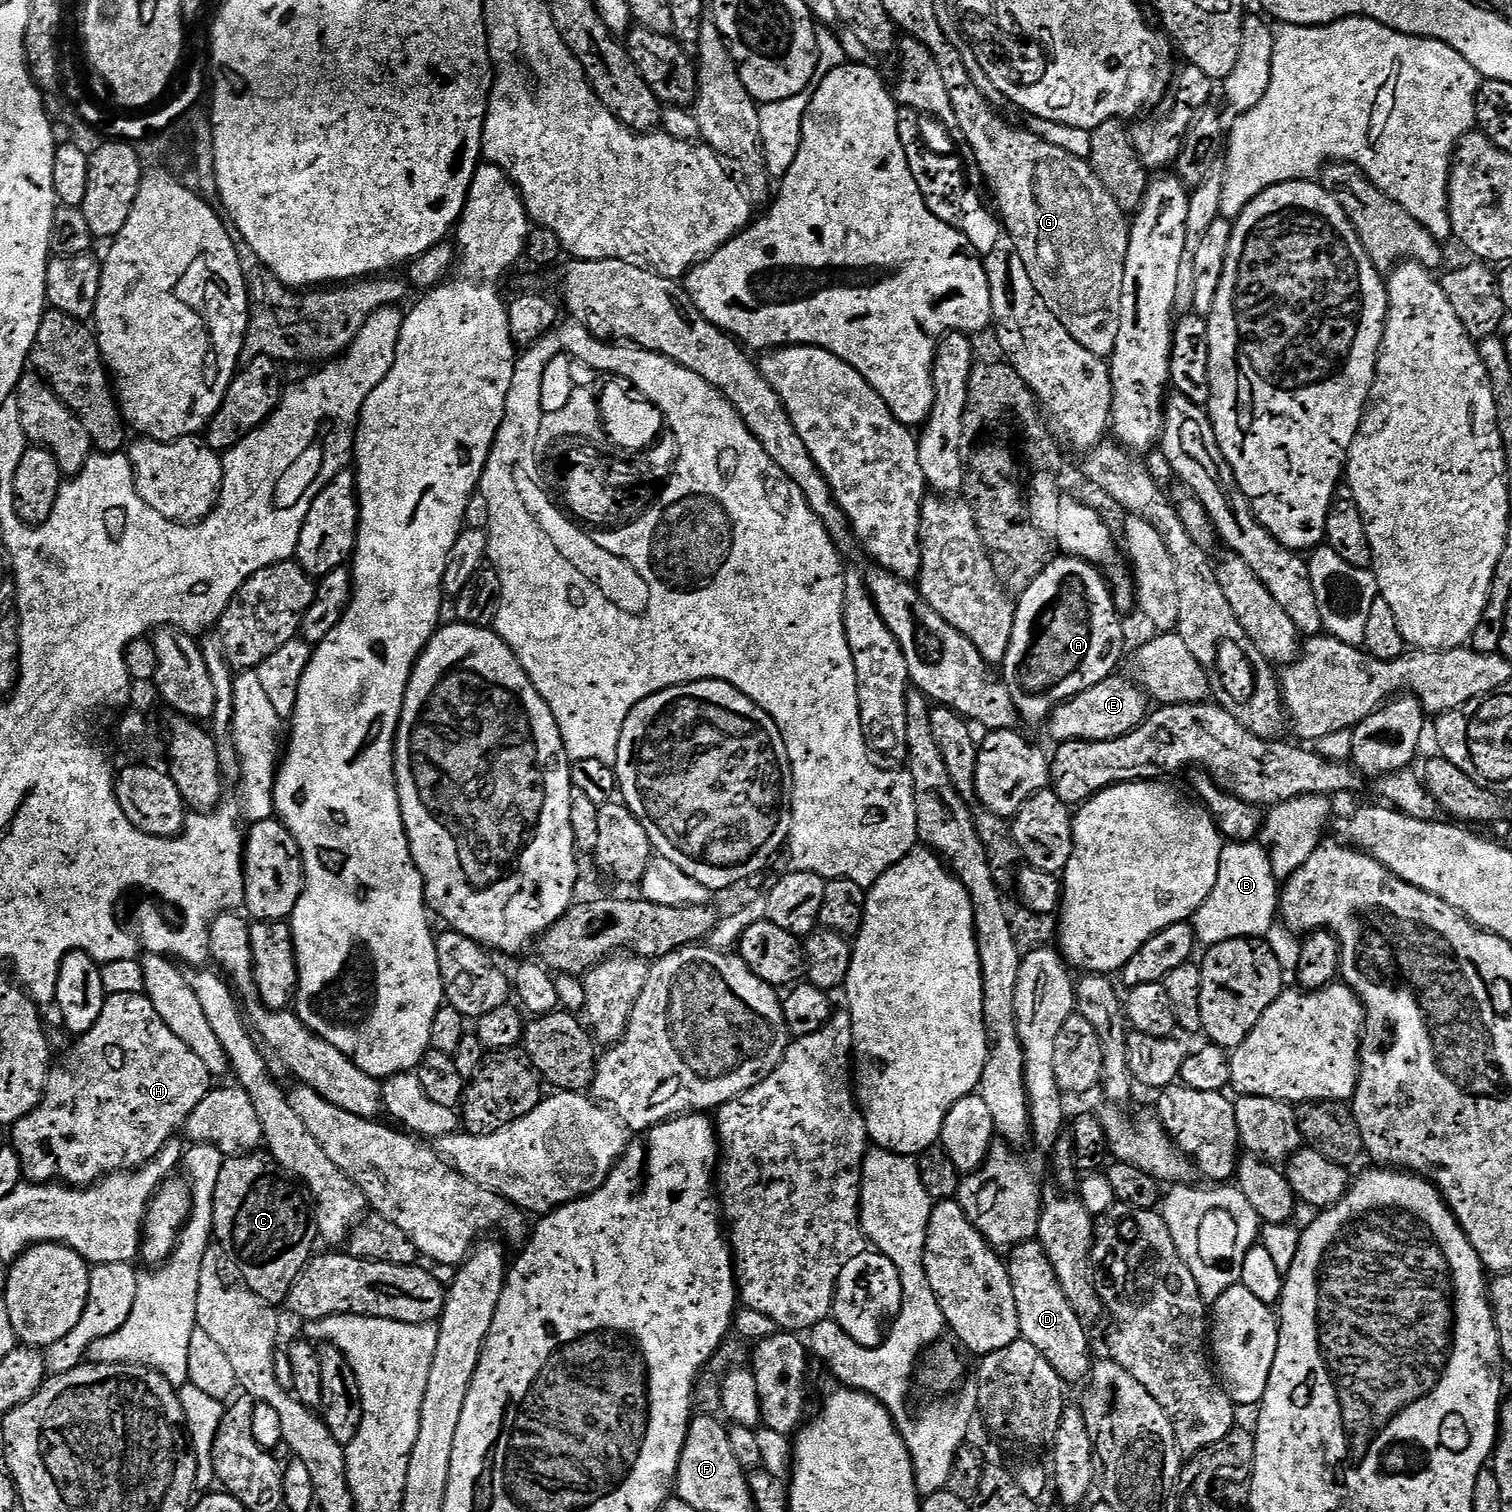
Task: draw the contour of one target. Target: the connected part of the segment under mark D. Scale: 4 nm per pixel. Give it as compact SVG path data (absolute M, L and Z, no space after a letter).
M1028 1240L1025 1244L1018 1244L1007 1253L1006 1263L1010 1274L1010 1286L1014 1286L1014 1306L1018 1306L1018 1326L1023 1340L1030 1342L1050 1366L1063 1378L1065 1385L1083 1385L1089 1379L1094 1363L1092 1348L1088 1345L1088 1332L1084 1329L1081 1313L1077 1305L1069 1300L1065 1285L1060 1283L1060 1273L1054 1270L1046 1250L1036 1240Z

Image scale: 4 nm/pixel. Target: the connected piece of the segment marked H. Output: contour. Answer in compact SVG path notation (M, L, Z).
M138 993L109 995L98 1022L75 1041L64 1064L51 1069L39 1106L11 1129L11 1147L20 1159L24 1180L34 1184L60 1181L87 1186L124 1169L135 1170L159 1156L194 1114L194 1106L210 1090L210 1074L202 1058L158 1018L147 996Z

